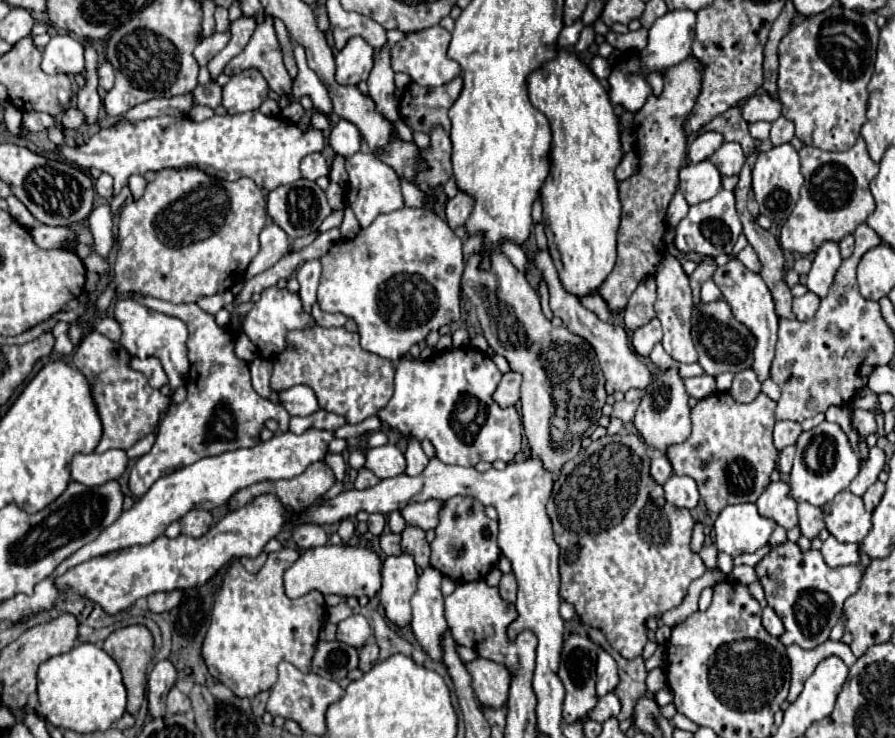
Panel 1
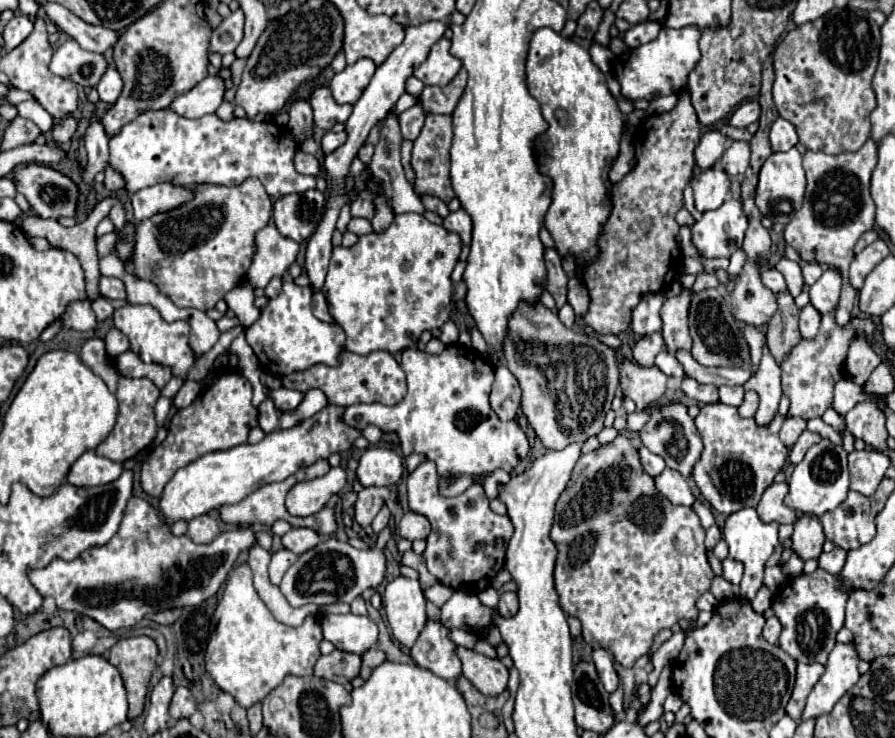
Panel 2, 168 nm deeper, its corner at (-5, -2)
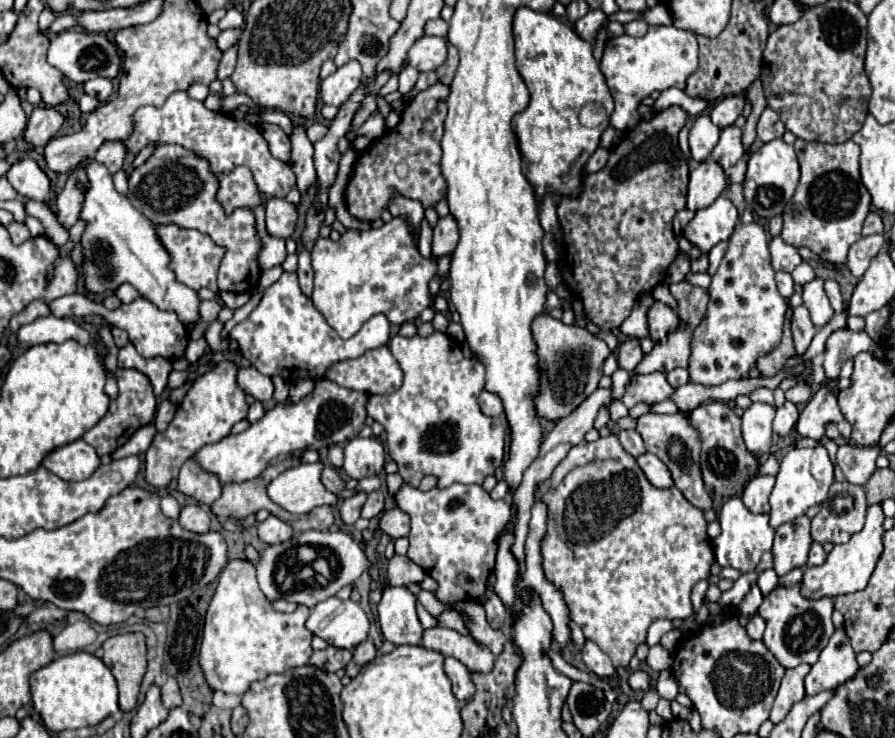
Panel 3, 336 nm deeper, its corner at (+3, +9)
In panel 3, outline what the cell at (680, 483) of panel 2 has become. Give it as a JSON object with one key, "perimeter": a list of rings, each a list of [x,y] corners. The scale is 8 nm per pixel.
{"perimeter":[[[646,452],[646,454],[642,454],[640,458],[636,458],[636,462],[638,462],[638,466],[642,468],[642,472],[646,474],[646,478],[648,478],[656,488],[670,488],[670,486],[674,484],[670,470],[668,470],[666,464],[664,464],[660,458],[656,458],[654,454]]]}

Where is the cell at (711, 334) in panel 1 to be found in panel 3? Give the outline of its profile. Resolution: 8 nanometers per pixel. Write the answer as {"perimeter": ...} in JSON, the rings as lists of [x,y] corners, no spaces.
{"perimeter":[[[686,280],[678,282],[678,284],[670,284],[670,292],[672,296],[678,300],[678,316],[684,322],[700,322],[700,318],[704,318],[706,314],[706,304],[708,304],[708,292],[704,292],[698,286],[688,284]]]}

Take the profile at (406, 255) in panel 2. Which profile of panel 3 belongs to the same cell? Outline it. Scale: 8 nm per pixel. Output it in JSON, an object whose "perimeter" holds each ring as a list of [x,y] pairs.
{"perimeter":[[[392,218],[376,230],[346,230],[338,242],[318,238],[312,248],[312,268],[316,310],[340,338],[352,338],[366,320],[380,312],[396,326],[420,316],[430,306],[428,282],[436,276],[436,258],[422,258],[408,224],[402,218]]]}

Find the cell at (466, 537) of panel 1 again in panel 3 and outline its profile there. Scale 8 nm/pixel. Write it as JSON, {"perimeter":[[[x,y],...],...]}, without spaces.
{"perimeter":[[[402,484],[394,498],[398,508],[410,516],[410,546],[406,556],[436,580],[438,588],[434,596],[446,606],[458,600],[478,600],[484,604],[486,582],[494,568],[496,542],[512,520],[512,504],[508,500],[492,500],[476,484],[452,484],[450,488],[432,488],[428,492]]]}

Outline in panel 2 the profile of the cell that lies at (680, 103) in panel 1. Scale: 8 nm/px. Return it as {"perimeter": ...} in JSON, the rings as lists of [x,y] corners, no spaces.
{"perimeter":[[[688,91],[678,95],[672,111],[646,119],[646,135],[640,135],[636,167],[612,185],[612,215],[598,239],[600,261],[584,267],[582,281],[590,291],[590,309],[584,323],[600,335],[618,335],[630,325],[632,309],[650,291],[666,291],[682,273],[682,253],[676,243],[676,211],[682,207],[682,191],[694,169],[694,147],[700,139],[700,123]]]}

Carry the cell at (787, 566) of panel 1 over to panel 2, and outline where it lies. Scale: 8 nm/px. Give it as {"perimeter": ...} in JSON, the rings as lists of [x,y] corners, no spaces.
{"perimeter":[[[824,569],[814,573],[794,575],[772,599],[774,615],[782,623],[782,635],[778,645],[802,663],[826,663],[828,653],[836,643],[836,633],[844,625],[844,609],[852,589],[844,585],[840,575],[832,575]]]}

